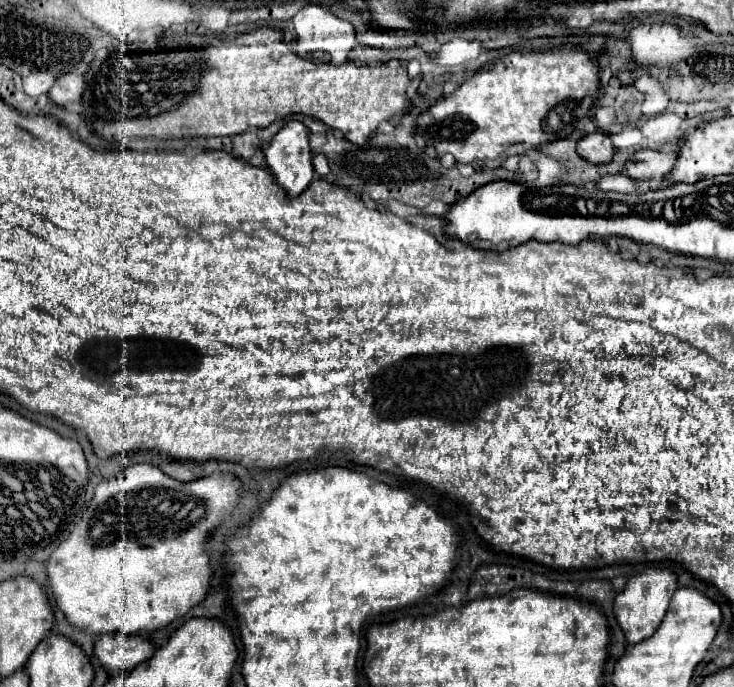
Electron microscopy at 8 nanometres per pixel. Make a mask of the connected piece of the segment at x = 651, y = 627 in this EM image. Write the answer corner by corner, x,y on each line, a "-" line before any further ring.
649,567
643,573
629,577
627,587
621,593
617,593
617,597
615,597
615,615
631,645
649,639
657,631
657,627
661,625
661,621
669,609
675,589
677,589
677,573
667,567
663,567
663,569

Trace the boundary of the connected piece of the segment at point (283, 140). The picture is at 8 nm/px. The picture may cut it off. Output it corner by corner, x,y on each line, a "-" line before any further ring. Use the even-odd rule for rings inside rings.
287,121
287,125
271,139
269,147
265,149
265,159
267,159
269,169
277,177
277,183
285,189
289,199
303,193
307,189
307,185
315,179
313,151
309,145
309,131
301,121

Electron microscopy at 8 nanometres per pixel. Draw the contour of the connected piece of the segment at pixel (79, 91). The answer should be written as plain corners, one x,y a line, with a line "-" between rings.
65,73
57,79
57,83
51,87
49,97
57,105
67,105
67,103
81,103
83,93
85,93
85,79
79,73

